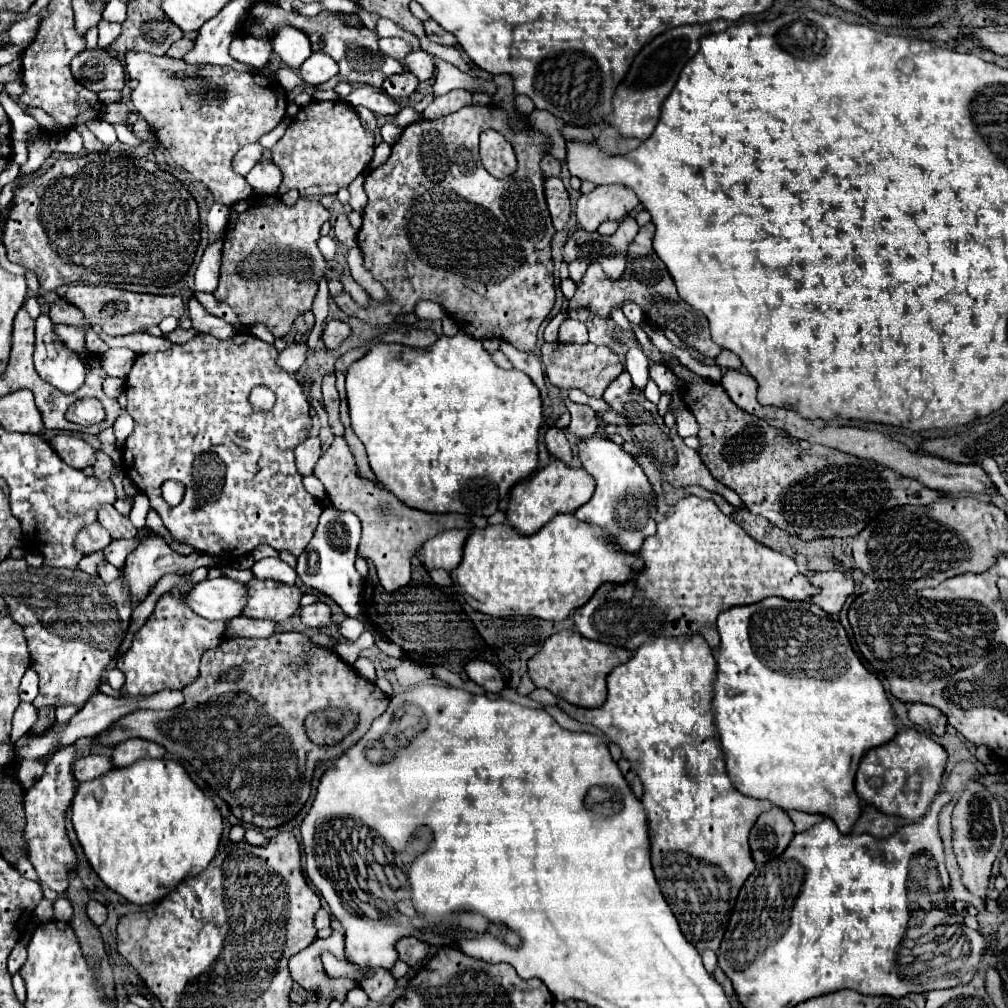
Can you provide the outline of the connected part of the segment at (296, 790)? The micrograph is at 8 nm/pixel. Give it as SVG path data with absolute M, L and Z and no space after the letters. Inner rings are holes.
M277 632L265 640L235 638L223 640L217 648L207 650L201 658L199 678L183 688L185 712L163 712L163 710L137 710L129 716L119 718L111 730L95 736L97 742L105 746L115 746L127 738L145 738L157 742L169 750L169 754L189 760L191 766L201 774L201 778L229 804L231 812L247 824L257 828L277 828L293 820L311 796L311 780L317 764L339 758L347 748L357 744L363 734L371 728L373 720L379 718L389 704L389 698L369 680L363 680L353 666L345 664L335 652L315 652L311 664L303 664L303 648L307 646L307 636L297 632ZM231 668L241 670L241 678L227 682L221 680ZM329 706L349 708L359 712L359 726L345 736L337 746L315 746L307 734L303 720L309 712L323 710Z

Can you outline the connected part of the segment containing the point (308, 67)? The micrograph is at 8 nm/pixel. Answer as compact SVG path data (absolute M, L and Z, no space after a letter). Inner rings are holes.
M313 52L299 68L299 74L303 78L303 82L307 84L313 84L313 86L319 86L323 82L327 82L329 78L333 78L335 74L339 72L339 66L337 62L323 54L323 52Z

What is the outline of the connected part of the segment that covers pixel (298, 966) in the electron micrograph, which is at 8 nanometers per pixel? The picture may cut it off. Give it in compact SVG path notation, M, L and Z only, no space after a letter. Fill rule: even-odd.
M333 930L333 934L329 938L317 938L307 950L295 954L289 960L289 972L293 976L293 980L305 988L305 990L313 990L317 996L325 996L329 1000L339 1000L345 1002L345 996L351 988L355 988L357 984L349 978L339 978L339 980L331 980L327 978L323 964L321 964L321 950L329 950L333 952L337 958L345 960L345 938Z

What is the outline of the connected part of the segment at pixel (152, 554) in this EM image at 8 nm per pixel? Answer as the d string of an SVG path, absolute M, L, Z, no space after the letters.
M149 532L149 534L137 544L137 548L127 556L125 576L123 576L123 578L125 578L125 582L129 584L131 596L133 596L135 606L137 606L139 602L145 600L145 596L149 594L149 590L157 584L157 580L159 580L161 576L165 576L165 574L169 574L169 572L173 572L173 574L191 572L191 570L201 568L201 566L207 566L207 568L223 566L223 560L219 560L217 556L207 556L207 554L203 554L203 552L193 552L191 556L181 556L181 554L177 554L175 550L171 550L169 544L167 544L161 536Z

